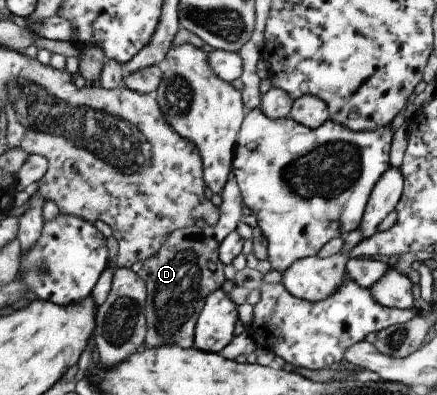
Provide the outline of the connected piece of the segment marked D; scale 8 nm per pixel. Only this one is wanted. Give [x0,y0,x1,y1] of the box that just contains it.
[129,172,242,348]

